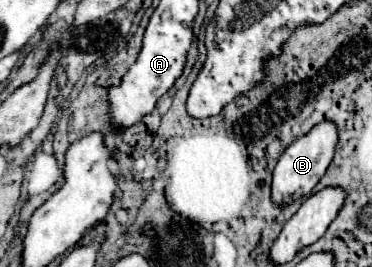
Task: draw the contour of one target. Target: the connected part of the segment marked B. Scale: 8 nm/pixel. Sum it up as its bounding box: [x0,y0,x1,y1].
[271,121,337,207]

